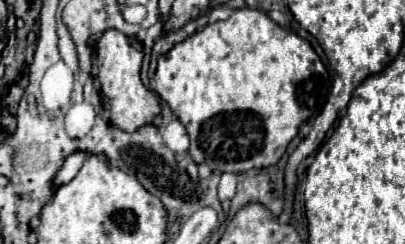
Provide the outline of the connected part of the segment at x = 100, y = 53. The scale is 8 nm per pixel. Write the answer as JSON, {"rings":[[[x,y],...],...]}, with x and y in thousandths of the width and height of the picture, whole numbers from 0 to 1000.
{"rings":[[[264,123],[235,197],[235,320],[244,328],[249,410],[269,451],[269,492],[304,525],[309,541],[333,541],[333,525],[348,525],[353,508],[373,508],[383,475],[398,467],[393,402],[363,369],[343,320],[353,254],[353,197],[323,164],[319,148],[299,139],[294,123]]]}

